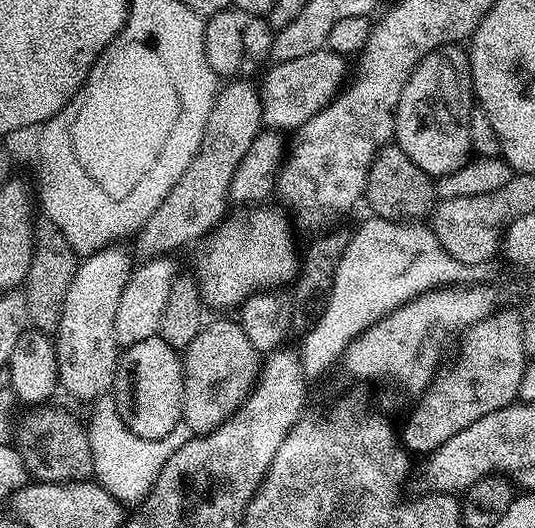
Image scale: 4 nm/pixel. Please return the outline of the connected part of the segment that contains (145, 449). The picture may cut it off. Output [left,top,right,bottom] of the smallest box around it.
[85,393,192,505]

